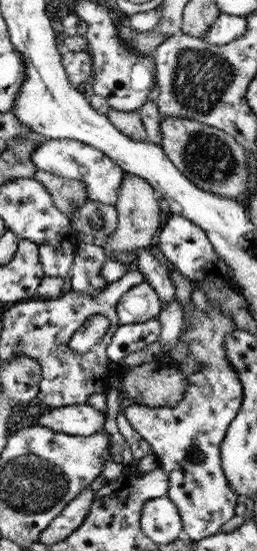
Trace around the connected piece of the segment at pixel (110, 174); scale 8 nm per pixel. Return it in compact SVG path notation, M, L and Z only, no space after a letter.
M47 140L37 147L33 156L34 166L38 170L57 174L65 179L82 181L88 187L86 195L88 201L96 201L103 204L115 205L121 197L121 187L125 181L125 170L115 165L102 151L73 140Z

